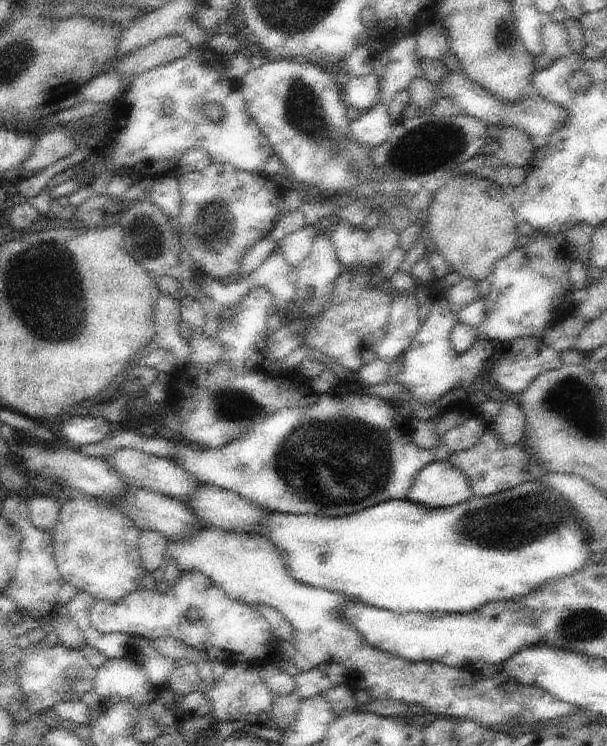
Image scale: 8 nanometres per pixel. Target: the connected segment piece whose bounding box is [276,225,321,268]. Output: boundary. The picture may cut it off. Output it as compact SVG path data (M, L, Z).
M304 225L302 229L285 236L276 244L283 250L287 263L300 268L311 253L314 241L320 232L318 228Z

